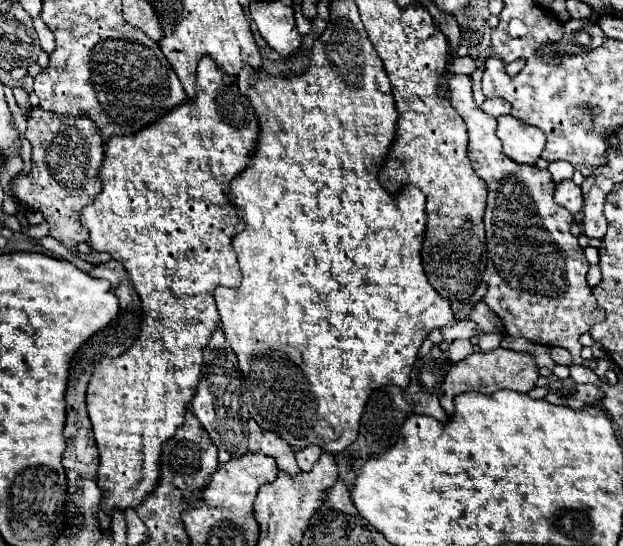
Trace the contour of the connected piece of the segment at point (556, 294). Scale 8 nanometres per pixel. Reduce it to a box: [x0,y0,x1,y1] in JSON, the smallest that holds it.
[440,68,604,364]

